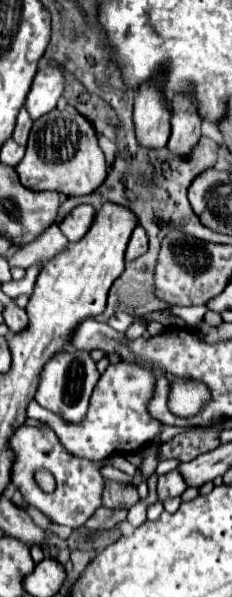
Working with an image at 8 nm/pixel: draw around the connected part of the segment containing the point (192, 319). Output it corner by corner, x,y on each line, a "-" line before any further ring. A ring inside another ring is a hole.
206,305
190,307
171,306
167,310
178,314
178,317
183,319
188,327
193,327
204,318
208,308

